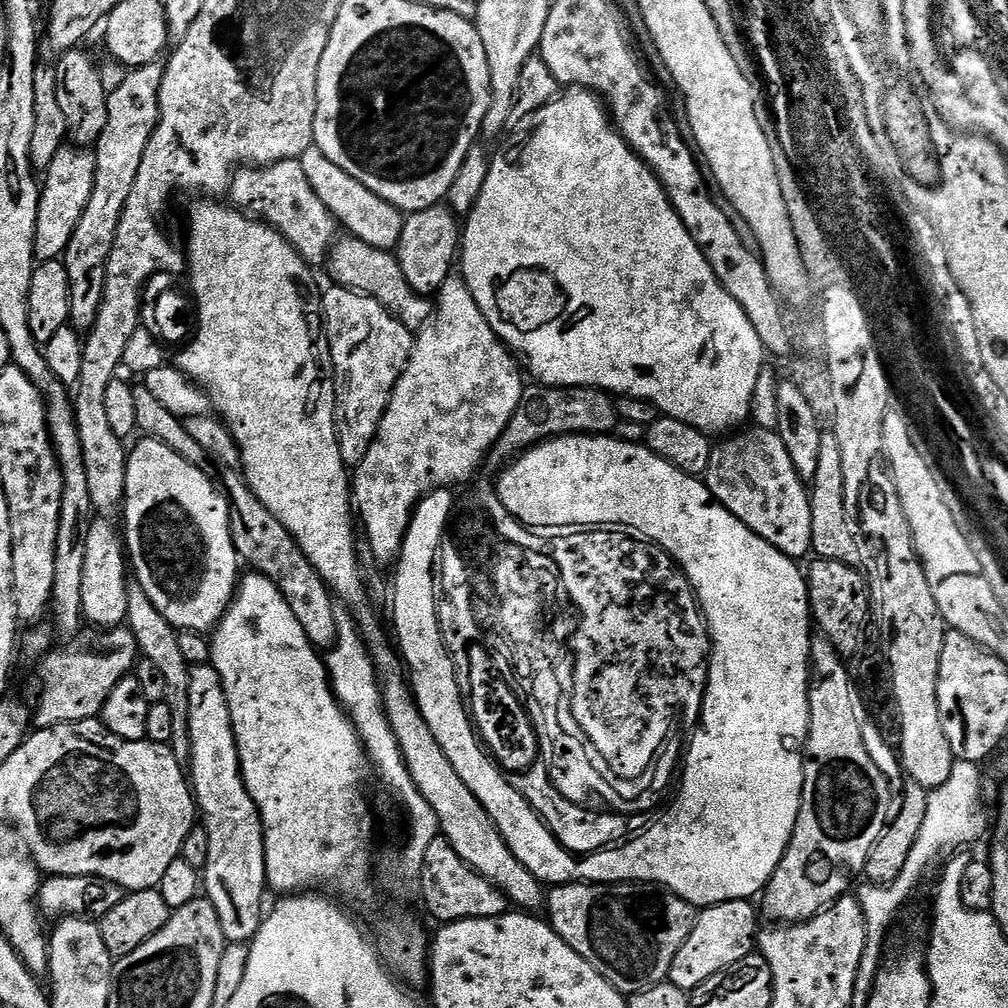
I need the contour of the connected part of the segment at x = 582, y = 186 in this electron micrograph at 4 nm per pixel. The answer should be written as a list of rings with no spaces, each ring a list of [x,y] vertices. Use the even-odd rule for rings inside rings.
[[[569,87],[567,90],[561,91],[556,99],[552,100],[549,104],[542,106],[542,110],[534,110],[534,114],[530,114],[530,118],[526,118],[521,124],[515,125],[513,132],[516,133],[512,137],[509,135],[499,145],[501,148],[497,152],[494,152],[490,174],[486,178],[486,186],[482,186],[482,194],[478,194],[478,202],[474,206],[474,210],[462,224],[462,243],[458,253],[458,268],[463,275],[466,286],[470,290],[470,294],[474,294],[474,302],[478,302],[478,310],[482,310],[486,322],[490,322],[490,326],[496,331],[497,336],[519,357],[523,367],[527,371],[529,368],[536,375],[535,379],[547,387],[603,388],[609,394],[633,396],[634,398],[649,400],[663,415],[674,418],[678,422],[686,422],[686,426],[694,426],[698,431],[705,434],[713,434],[712,432],[724,432],[720,434],[728,434],[733,430],[739,429],[743,425],[740,423],[743,420],[747,421],[752,415],[754,386],[758,382],[758,374],[766,367],[766,360],[764,360],[766,349],[764,343],[758,338],[758,330],[754,330],[754,326],[750,326],[750,318],[746,318],[746,310],[742,310],[742,306],[738,306],[738,302],[734,302],[734,298],[730,298],[730,294],[726,294],[726,290],[718,282],[714,270],[710,270],[710,262],[706,262],[702,250],[694,242],[694,238],[690,238],[690,234],[686,230],[682,218],[678,218],[678,214],[674,210],[674,206],[670,202],[666,190],[660,184],[660,179],[648,169],[647,164],[641,160],[639,154],[616,131],[616,125],[612,123],[610,113],[604,101],[596,93],[590,92],[586,88]]]

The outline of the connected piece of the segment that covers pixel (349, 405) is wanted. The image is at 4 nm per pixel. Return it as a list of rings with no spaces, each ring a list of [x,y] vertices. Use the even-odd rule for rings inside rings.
[[[339,286],[329,287],[329,292],[325,291],[322,296],[322,315],[324,318],[324,335],[330,346],[330,358],[332,359],[332,378],[336,381],[336,433],[338,434],[338,446],[342,450],[342,458],[345,465],[355,466],[362,462],[362,458],[366,458],[366,450],[370,450],[370,446],[374,442],[374,438],[378,434],[378,426],[382,422],[382,418],[386,414],[386,406],[392,397],[394,386],[398,382],[398,378],[402,374],[402,370],[406,366],[406,362],[412,353],[412,342],[414,339],[413,329],[402,326],[402,322],[398,322],[392,317],[385,308],[383,308],[377,300],[364,296],[361,292],[351,292],[348,288]]]

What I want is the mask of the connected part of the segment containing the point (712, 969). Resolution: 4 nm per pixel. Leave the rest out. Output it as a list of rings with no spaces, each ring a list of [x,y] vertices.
[[[727,900],[721,904],[701,907],[696,913],[690,938],[682,942],[682,950],[678,950],[678,954],[674,954],[674,962],[670,962],[667,983],[690,994],[695,988],[702,986],[702,982],[714,978],[714,974],[734,966],[734,962],[742,962],[742,958],[753,955],[758,944],[758,908],[754,905],[752,900]]]

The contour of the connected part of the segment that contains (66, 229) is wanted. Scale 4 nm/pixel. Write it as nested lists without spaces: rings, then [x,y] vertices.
[[[65,146],[54,154],[54,162],[43,173],[40,184],[40,201],[38,202],[38,222],[34,230],[34,254],[37,261],[59,260],[70,246],[70,238],[74,230],[78,230],[78,222],[82,222],[82,213],[90,202],[90,194],[94,194],[94,174],[96,173],[96,154],[84,146]]]

